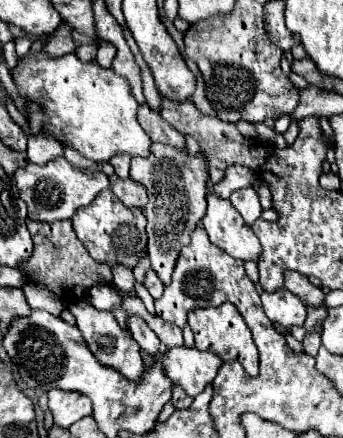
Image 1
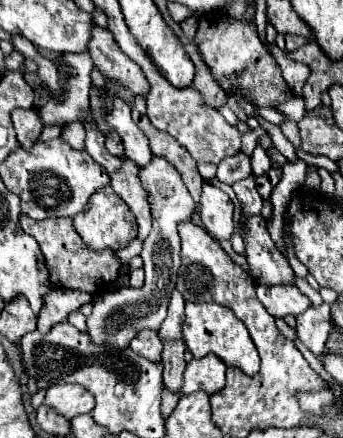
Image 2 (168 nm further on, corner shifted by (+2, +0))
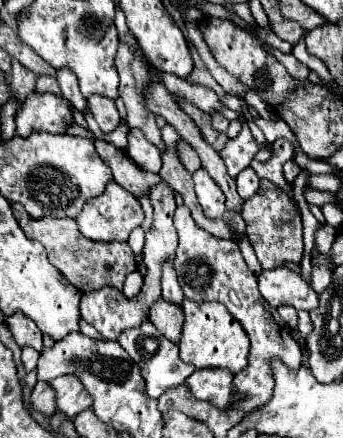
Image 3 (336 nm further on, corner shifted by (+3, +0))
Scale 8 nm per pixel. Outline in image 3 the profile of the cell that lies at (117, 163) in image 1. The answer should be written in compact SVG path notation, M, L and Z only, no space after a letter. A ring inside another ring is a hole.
M93 94L87 98L87 104L103 134L111 134L121 124L121 118L119 118L119 112L117 112L113 100L109 100L101 94Z

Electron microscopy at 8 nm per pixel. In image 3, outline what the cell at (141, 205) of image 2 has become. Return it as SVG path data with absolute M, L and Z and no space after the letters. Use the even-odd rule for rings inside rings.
M103 140L95 142L95 148L103 162L111 168L113 178L119 186L123 186L127 192L135 194L135 198L141 198L151 184L157 184L161 178L159 174L145 172L139 168L125 152L121 152L115 144L107 144Z

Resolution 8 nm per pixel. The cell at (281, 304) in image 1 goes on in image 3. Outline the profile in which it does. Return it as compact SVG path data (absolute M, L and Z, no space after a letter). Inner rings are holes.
M285 266L261 272L259 292L273 308L293 306L295 310L311 312L319 304L315 290L311 290L297 272L291 272Z

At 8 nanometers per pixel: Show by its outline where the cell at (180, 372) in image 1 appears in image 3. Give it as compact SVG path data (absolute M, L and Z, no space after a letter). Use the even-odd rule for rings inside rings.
M201 368L195 370L183 386L189 388L189 392L197 396L197 400L207 400L217 408L225 408L233 398L231 380L233 374L221 368Z

